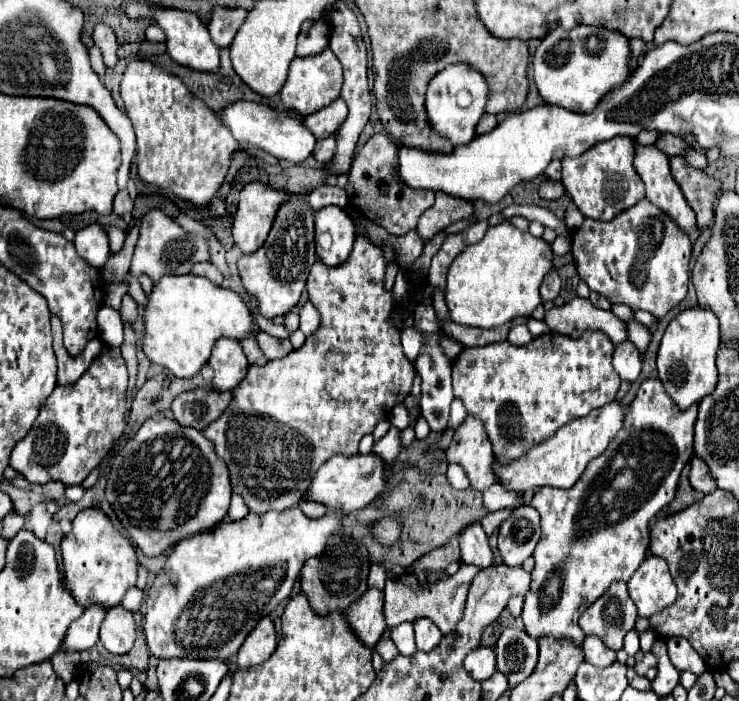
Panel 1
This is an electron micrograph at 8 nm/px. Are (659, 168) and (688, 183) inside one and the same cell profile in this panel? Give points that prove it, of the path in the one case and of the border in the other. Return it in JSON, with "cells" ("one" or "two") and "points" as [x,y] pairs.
{"cells":"two","points":[[670,158],[670,170],[673,177],[677,185],[679,185],[679,189],[683,192],[689,207],[691,207],[695,214],[695,227]]}

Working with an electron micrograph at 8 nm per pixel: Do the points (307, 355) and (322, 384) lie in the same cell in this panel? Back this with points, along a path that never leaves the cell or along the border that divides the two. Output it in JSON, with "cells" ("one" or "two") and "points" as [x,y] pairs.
{"cells":"one","points":[[314,371]]}

